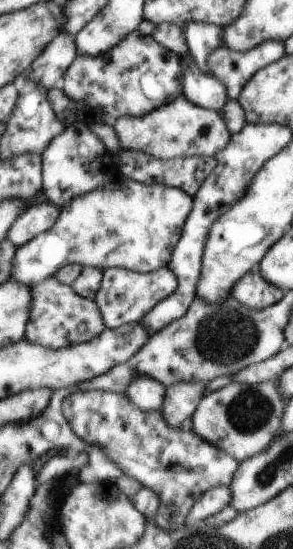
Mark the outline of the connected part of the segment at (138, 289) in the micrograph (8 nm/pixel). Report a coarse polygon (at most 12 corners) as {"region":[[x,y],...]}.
{"region":[[112,267],[94,302],[106,327],[143,320],[177,286],[168,267]]}

